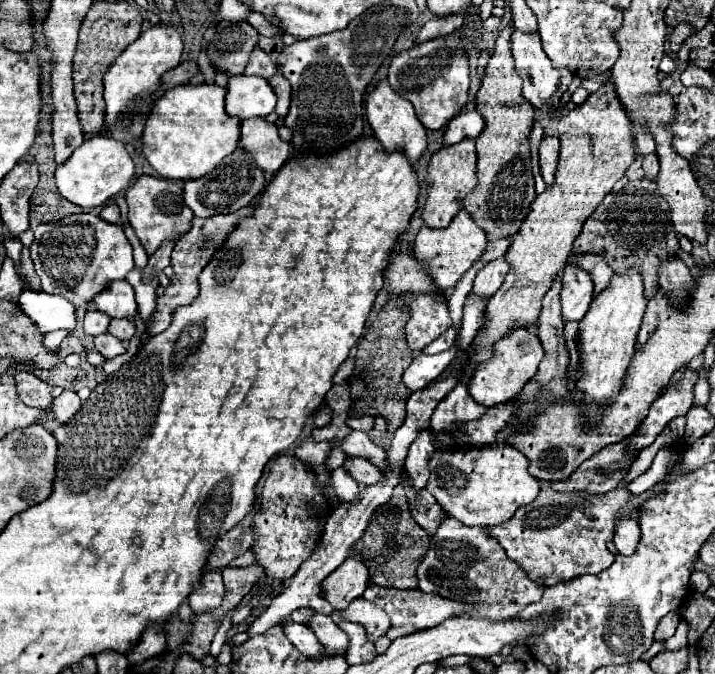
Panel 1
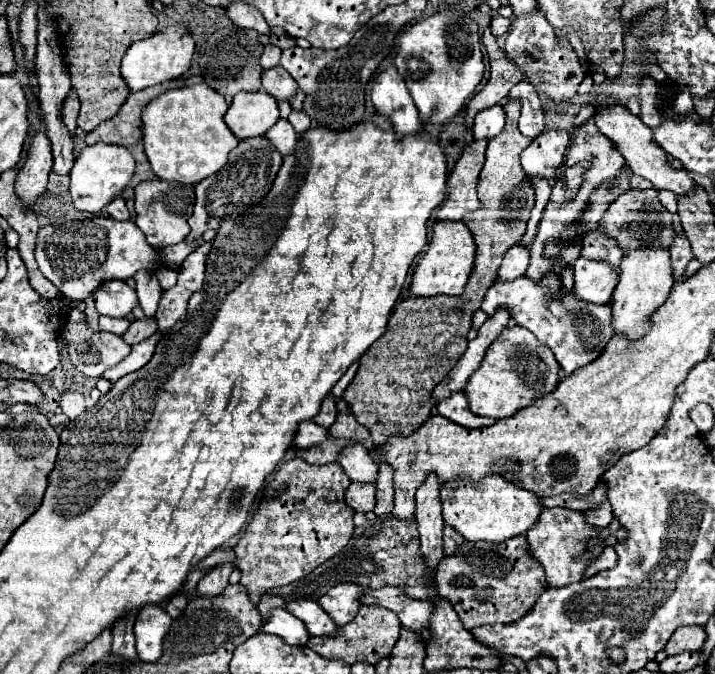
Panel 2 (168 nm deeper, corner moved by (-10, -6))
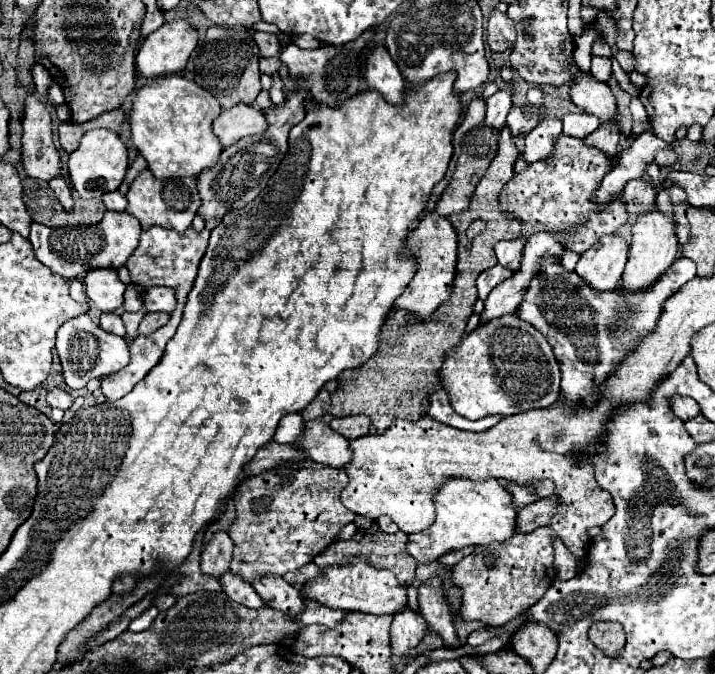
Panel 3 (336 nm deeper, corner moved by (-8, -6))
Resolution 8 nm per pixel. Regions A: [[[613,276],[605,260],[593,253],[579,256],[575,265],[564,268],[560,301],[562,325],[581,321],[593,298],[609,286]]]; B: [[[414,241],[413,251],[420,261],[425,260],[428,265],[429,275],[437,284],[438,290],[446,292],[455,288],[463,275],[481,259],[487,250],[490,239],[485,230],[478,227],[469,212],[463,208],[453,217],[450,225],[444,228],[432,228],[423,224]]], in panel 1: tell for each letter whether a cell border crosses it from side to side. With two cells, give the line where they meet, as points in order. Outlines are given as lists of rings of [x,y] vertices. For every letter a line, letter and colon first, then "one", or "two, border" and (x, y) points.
A: two, border (575, 264), (580, 266), (592, 280), (592, 294), (594, 296)
B: one

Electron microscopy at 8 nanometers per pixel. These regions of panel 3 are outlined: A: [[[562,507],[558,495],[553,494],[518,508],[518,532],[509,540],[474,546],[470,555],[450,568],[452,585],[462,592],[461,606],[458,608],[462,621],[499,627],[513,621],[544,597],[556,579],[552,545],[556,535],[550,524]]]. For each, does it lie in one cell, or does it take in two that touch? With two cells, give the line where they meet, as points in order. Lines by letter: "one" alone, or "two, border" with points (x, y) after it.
A: two, border (549, 526), (540, 526), (529, 532), (518, 532)

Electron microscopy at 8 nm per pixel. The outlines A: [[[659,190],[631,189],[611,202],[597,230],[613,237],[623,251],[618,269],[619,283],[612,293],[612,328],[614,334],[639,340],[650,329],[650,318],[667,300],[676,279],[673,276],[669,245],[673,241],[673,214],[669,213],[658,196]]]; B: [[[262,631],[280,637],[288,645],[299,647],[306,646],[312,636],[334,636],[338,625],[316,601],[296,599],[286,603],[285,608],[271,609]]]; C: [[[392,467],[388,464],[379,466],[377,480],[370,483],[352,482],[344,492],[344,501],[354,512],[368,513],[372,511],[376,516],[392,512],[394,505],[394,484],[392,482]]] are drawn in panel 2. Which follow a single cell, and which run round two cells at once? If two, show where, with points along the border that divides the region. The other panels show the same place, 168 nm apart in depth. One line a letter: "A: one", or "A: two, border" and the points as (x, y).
A: two, border (668, 250), (658, 247), (641, 247), (624, 254)
B: two, border (285, 609), (304, 624), (306, 631), (311, 636)
C: two, border (376, 481), (376, 503), (372, 511)

